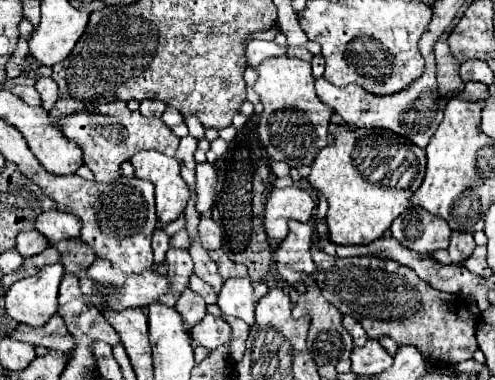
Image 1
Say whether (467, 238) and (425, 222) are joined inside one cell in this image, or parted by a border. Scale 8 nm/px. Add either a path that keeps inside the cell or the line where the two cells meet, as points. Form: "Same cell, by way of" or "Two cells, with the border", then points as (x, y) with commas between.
Two cells, with the border (432, 255), (435, 251), (438, 251), (439, 249), (446, 249), (449, 246), (450, 236), (453, 231)

